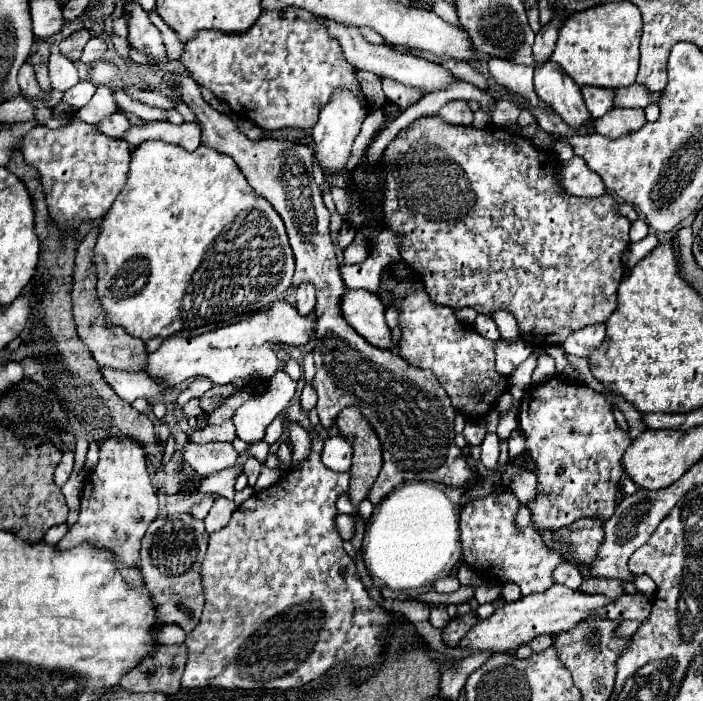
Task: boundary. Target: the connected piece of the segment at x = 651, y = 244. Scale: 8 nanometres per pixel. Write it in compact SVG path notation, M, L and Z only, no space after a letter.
M647 234L643 240L635 242L635 244L629 244L627 252L623 252L623 266L625 268L633 268L643 256L647 256L655 246L659 244L657 236L655 234Z

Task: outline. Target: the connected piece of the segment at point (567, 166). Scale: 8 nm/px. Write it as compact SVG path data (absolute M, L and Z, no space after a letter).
M573 156L573 160L567 160L561 164L557 180L559 180L563 192L567 190L567 194L571 194L571 196L595 198L595 196L605 194L603 180L595 172L591 172L587 168L585 160L579 156Z

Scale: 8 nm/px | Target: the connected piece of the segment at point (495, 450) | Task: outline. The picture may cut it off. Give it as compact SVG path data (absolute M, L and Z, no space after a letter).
M487 432L481 443L480 461L487 469L494 470L496 468L496 462L500 455L499 443L499 437L492 432Z

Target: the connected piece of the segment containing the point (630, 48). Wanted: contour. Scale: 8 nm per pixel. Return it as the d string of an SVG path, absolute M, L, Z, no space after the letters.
M609 2L595 6L565 20L551 54L551 62L557 62L579 86L599 86L611 90L631 86L639 68L641 32L641 12L635 4Z

